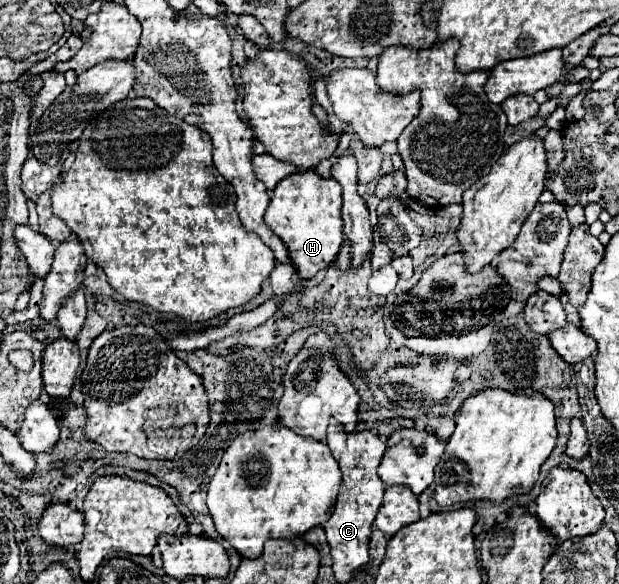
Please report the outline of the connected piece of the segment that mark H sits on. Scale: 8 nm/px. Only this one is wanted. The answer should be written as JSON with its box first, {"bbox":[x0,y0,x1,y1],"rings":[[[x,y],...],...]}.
{"bbox":[264,170,344,280],"rings":[[[312,170],[292,174],[284,178],[264,212],[264,222],[268,228],[282,238],[288,248],[288,256],[298,270],[302,280],[312,280],[320,270],[328,268],[344,242],[342,234],[342,188],[332,178],[326,180]]]}

